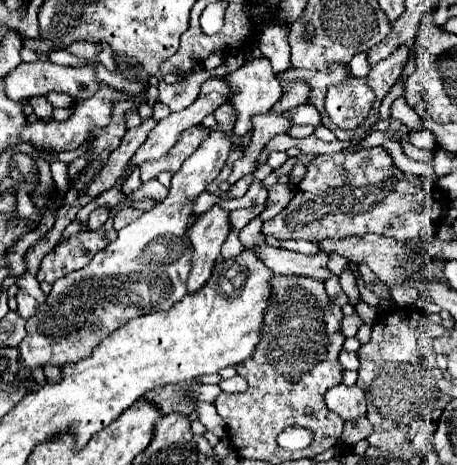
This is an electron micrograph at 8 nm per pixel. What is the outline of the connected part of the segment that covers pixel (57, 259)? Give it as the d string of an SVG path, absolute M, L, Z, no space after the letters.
M81 230L69 238L65 238L51 254L43 258L41 270L37 272L39 282L55 282L57 278L65 276L67 272L81 270L87 266L93 256L107 248L113 238L101 236L101 230Z

